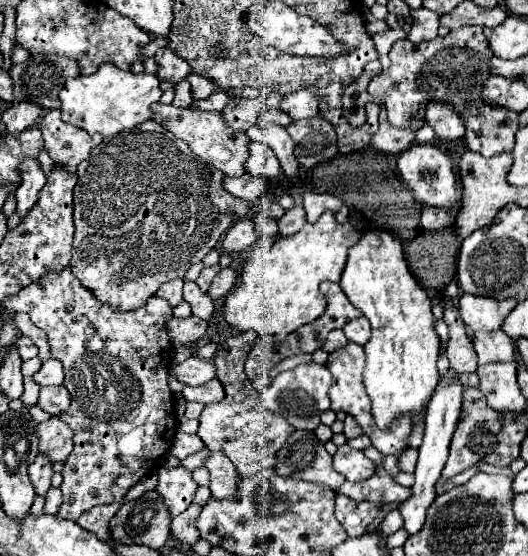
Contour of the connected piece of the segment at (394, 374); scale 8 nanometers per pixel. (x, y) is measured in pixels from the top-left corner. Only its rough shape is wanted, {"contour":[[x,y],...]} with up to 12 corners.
{"contour":[[365,233],[339,285],[371,323],[375,425],[415,427],[439,383],[431,301]]}

